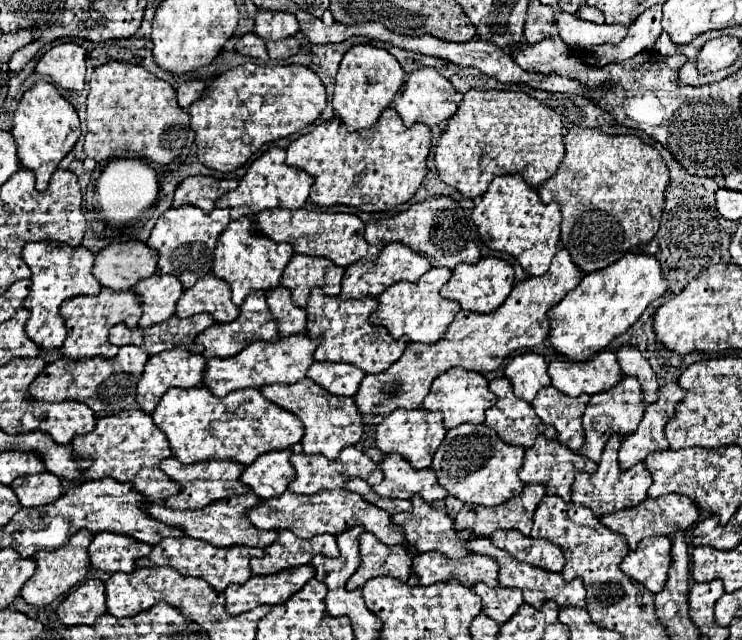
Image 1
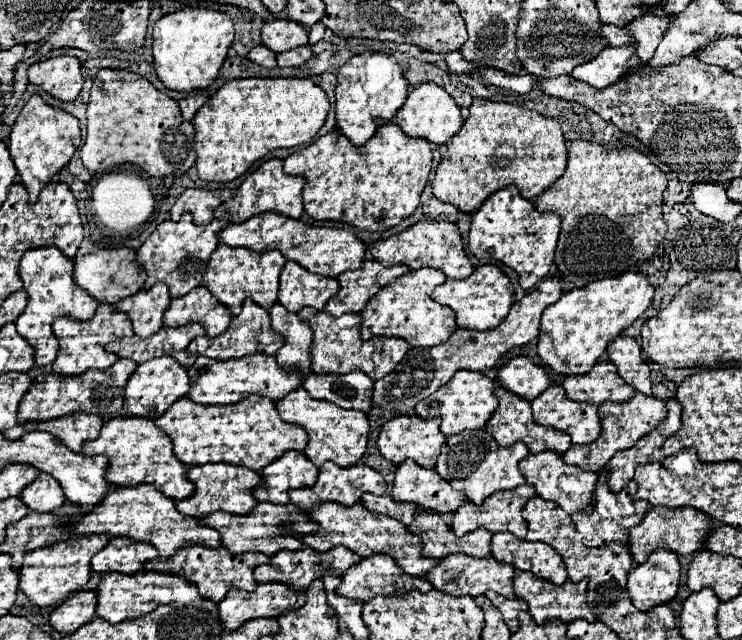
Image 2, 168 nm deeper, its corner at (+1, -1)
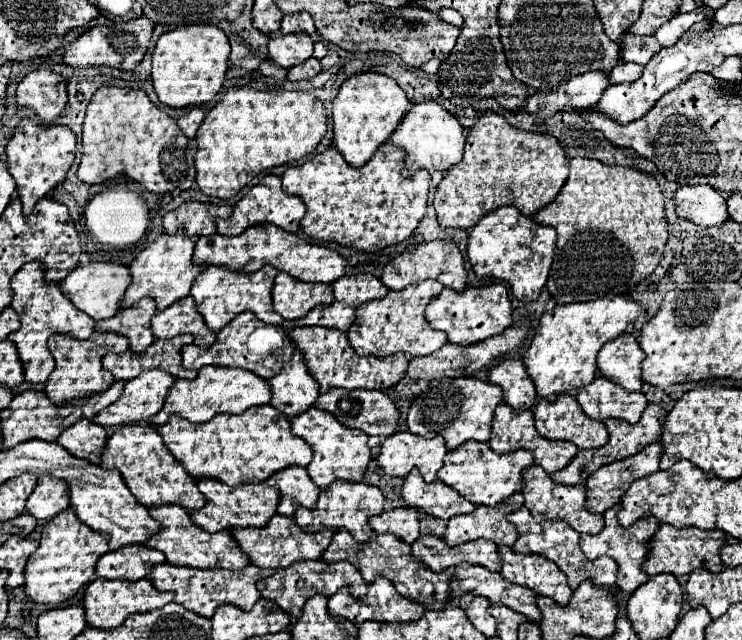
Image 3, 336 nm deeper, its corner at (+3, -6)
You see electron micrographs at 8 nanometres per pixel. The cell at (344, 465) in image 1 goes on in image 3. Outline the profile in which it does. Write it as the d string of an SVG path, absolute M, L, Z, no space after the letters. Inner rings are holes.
M333 482L329 490L323 490L323 494L317 500L317 506L313 510L307 508L297 508L295 512L295 522L301 526L301 530L315 534L321 528L345 528L359 544L369 542L373 536L373 530L369 526L369 518L377 516L383 512L383 494L377 486L369 484L353 484L353 482Z

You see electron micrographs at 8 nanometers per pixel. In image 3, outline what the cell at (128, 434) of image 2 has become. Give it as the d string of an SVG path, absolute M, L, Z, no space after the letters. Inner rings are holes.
M123 426L119 428L105 446L105 460L101 462L103 468L117 468L137 498L139 504L153 508L161 504L177 504L185 510L199 510L205 506L205 496L199 492L197 482L185 468L173 458L173 454L161 442L159 432L153 426Z

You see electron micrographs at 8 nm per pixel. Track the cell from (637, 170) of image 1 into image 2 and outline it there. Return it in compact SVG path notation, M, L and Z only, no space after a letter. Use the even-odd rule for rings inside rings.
M575 139L569 143L569 161L565 173L535 199L535 209L553 211L561 217L561 235L557 243L555 263L559 275L565 283L573 287L585 287L591 281L603 279L605 275L621 275L637 267L639 261L655 255L657 245L665 237L665 221L663 221L663 191L667 187L665 173L651 163L651 159L635 147L609 149L599 143Z

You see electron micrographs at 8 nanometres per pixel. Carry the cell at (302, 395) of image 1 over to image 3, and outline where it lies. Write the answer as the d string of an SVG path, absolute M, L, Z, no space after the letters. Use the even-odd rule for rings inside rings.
M309 408L309 412L303 412L303 416L295 416L291 420L291 428L299 438L303 438L313 448L313 460L307 466L307 472L313 478L313 482L319 484L321 490L329 488L333 480L345 480L345 482L363 480L363 474L371 460L371 450L367 446L369 436L365 436L365 432L349 430L337 424L337 420L329 416L329 412L321 412L317 408Z

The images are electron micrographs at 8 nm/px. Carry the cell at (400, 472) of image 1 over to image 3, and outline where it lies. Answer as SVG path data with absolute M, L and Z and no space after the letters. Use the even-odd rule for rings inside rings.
M413 470L405 478L403 500L409 506L423 510L423 512L427 512L435 518L441 518L441 520L449 520L455 514L469 514L477 508L475 504L467 502L459 492L455 492L441 480L427 484L417 470Z

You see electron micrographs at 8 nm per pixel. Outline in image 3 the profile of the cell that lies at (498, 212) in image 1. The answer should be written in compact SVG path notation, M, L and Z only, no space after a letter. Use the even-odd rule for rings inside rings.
M503 206L479 220L469 232L467 258L477 278L497 278L511 286L511 292L521 302L533 302L539 298L555 254L555 228L539 226L531 218L523 216L513 206Z

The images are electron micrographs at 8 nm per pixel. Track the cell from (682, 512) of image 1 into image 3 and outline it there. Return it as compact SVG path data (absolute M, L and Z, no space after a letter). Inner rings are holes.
M661 524L653 542L651 542L651 554L645 560L643 568L649 576L655 574L673 574L673 576L687 576L695 570L709 570L709 572L721 572L723 564L719 558L719 550L725 546L725 534L721 530L699 530L699 528L673 528L667 524Z

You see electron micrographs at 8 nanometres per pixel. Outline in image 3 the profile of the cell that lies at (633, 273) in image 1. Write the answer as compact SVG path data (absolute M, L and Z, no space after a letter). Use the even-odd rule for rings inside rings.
M603 296L591 302L555 306L551 312L545 312L523 358L537 396L553 402L559 394L577 392L581 386L591 384L597 374L597 354L603 344L623 334L627 324L637 316L639 304L627 296Z

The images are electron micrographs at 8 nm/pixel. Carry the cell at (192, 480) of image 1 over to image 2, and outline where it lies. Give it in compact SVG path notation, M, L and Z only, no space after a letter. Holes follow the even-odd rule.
M207 463L207 465L191 465L187 469L189 481L195 485L195 493L183 501L177 501L175 507L179 513L189 517L203 517L215 511L227 513L247 513L255 507L257 499L253 497L253 487L259 485L259 473L251 471L243 465L231 463Z

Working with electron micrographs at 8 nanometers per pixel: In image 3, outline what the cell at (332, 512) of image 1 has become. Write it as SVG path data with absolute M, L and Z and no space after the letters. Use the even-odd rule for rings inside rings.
M339 530L333 536L333 544L329 544L323 560L325 562L349 560L355 568L359 568L363 572L363 580L367 584L371 584L371 582L375 582L375 578L383 576L389 582L393 582L393 586L397 588L397 592L401 596L423 604L427 610L441 610L441 608L447 606L445 602L451 600L449 582L455 578L455 570L447 568L445 572L435 574L435 572L429 572L427 568L421 568L421 564L417 564L417 558L411 552L411 546L401 542L401 540L397 540L395 536L389 536L389 534L375 536L369 544L357 544L353 540L353 536L349 536L349 532Z

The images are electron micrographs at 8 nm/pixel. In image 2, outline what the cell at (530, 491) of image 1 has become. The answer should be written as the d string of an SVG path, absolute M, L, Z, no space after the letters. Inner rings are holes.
M515 489L511 491L497 491L495 495L487 497L483 505L473 505L465 501L453 517L451 529L455 535L465 535L479 527L487 529L489 533L511 531L517 537L527 535L527 521L523 519L523 507L529 499L517 495Z

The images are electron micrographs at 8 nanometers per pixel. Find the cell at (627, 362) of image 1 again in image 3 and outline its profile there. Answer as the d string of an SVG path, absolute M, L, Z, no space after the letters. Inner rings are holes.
M621 334L609 340L599 352L599 372L601 376L609 378L611 382L627 388L627 390L641 390L641 360L643 350L635 336Z

